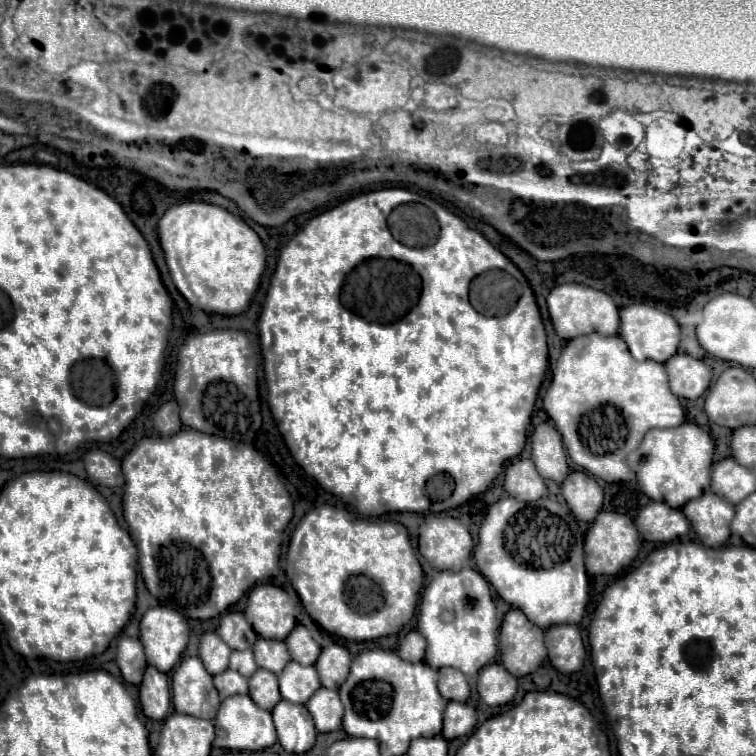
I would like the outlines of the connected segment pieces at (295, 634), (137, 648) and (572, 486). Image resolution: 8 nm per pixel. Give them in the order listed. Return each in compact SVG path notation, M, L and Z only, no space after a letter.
M301 624L287 636L285 644L289 648L291 658L295 662L299 662L299 664L309 664L309 666L315 664L315 660L317 660L317 656L321 652L319 644L311 638L309 630L305 626L301 626Z
M119 636L117 638L117 666L129 684L141 684L143 672L145 672L145 654L143 646L137 638L131 636Z
M571 472L561 484L561 494L575 518L591 522L603 506L603 488L585 472Z

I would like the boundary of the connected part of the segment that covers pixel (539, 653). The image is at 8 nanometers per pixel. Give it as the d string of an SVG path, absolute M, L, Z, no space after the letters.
M509 610L499 632L503 666L513 672L513 676L527 676L535 672L547 659L543 636L545 632L529 622L521 610Z

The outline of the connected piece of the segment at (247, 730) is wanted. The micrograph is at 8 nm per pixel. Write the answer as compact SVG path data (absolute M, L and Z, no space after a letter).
M241 694L229 696L225 700L225 704L221 702L221 708L219 708L217 718L215 718L215 734L217 734L217 738L215 738L217 748L247 750L247 752L265 750L265 748L273 746L277 740L271 712L257 708L257 704L253 704L253 700L249 696L241 696Z

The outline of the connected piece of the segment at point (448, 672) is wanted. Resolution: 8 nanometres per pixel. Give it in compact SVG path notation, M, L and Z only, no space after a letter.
M441 668L439 670L439 692L445 700L465 702L469 698L469 684L463 672L455 668Z

